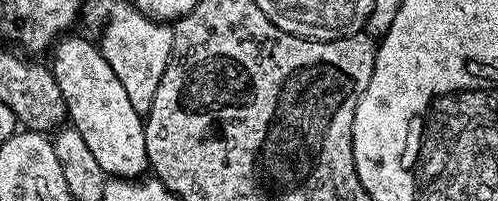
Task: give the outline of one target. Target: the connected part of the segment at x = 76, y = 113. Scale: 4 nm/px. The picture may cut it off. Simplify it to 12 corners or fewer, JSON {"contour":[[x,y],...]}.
{"contour":[[63,36],[49,69],[111,178],[149,170],[144,115],[92,39]]}

